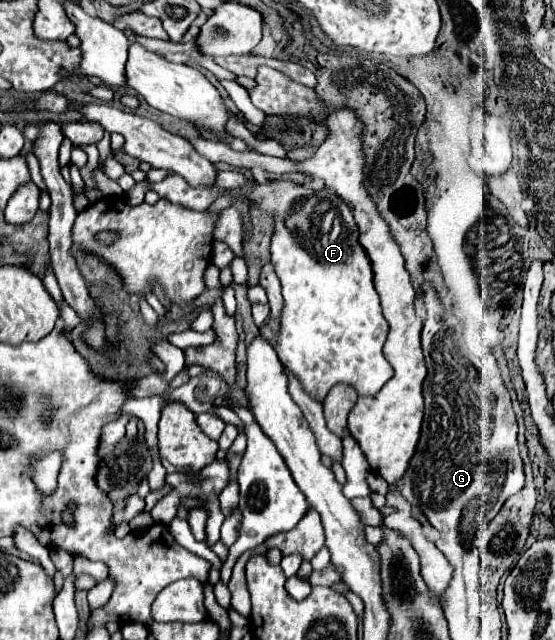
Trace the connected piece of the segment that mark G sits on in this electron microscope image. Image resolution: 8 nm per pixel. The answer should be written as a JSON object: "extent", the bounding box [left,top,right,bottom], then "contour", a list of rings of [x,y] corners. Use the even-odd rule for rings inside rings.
{"extent":[398,285,524,601],"contour":[[[424,285],[422,299],[428,311],[422,329],[422,349],[428,367],[428,377],[422,387],[426,409],[420,441],[398,483],[398,493],[414,509],[422,511],[440,533],[436,547],[454,567],[448,589],[456,601],[458,593],[474,595],[478,591],[480,559],[478,547],[474,545],[476,531],[484,521],[496,517],[510,495],[520,491],[524,485],[524,469],[516,443],[518,425],[510,393],[498,375],[500,371],[494,367],[494,379],[480,375],[468,363],[468,347],[462,345],[456,317],[444,311],[430,285]],[[462,369],[470,369],[470,375],[462,375],[466,373]]]}

